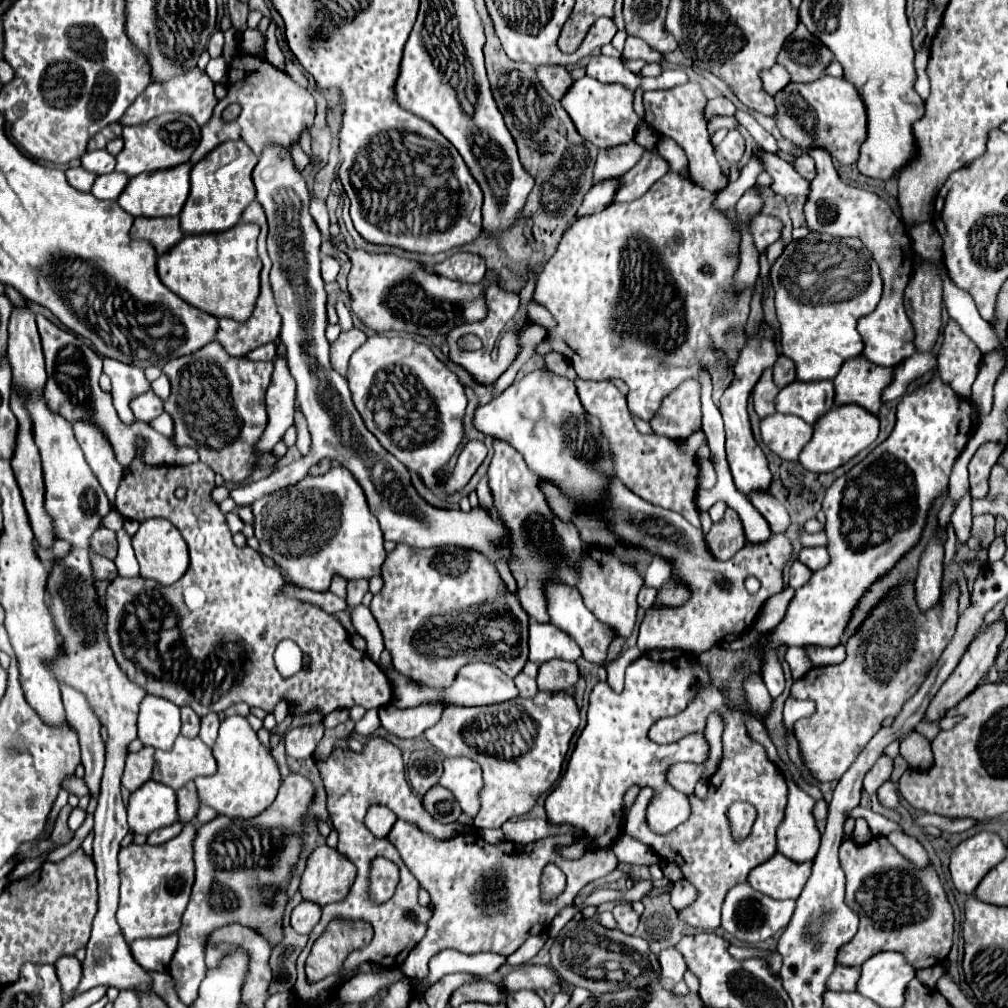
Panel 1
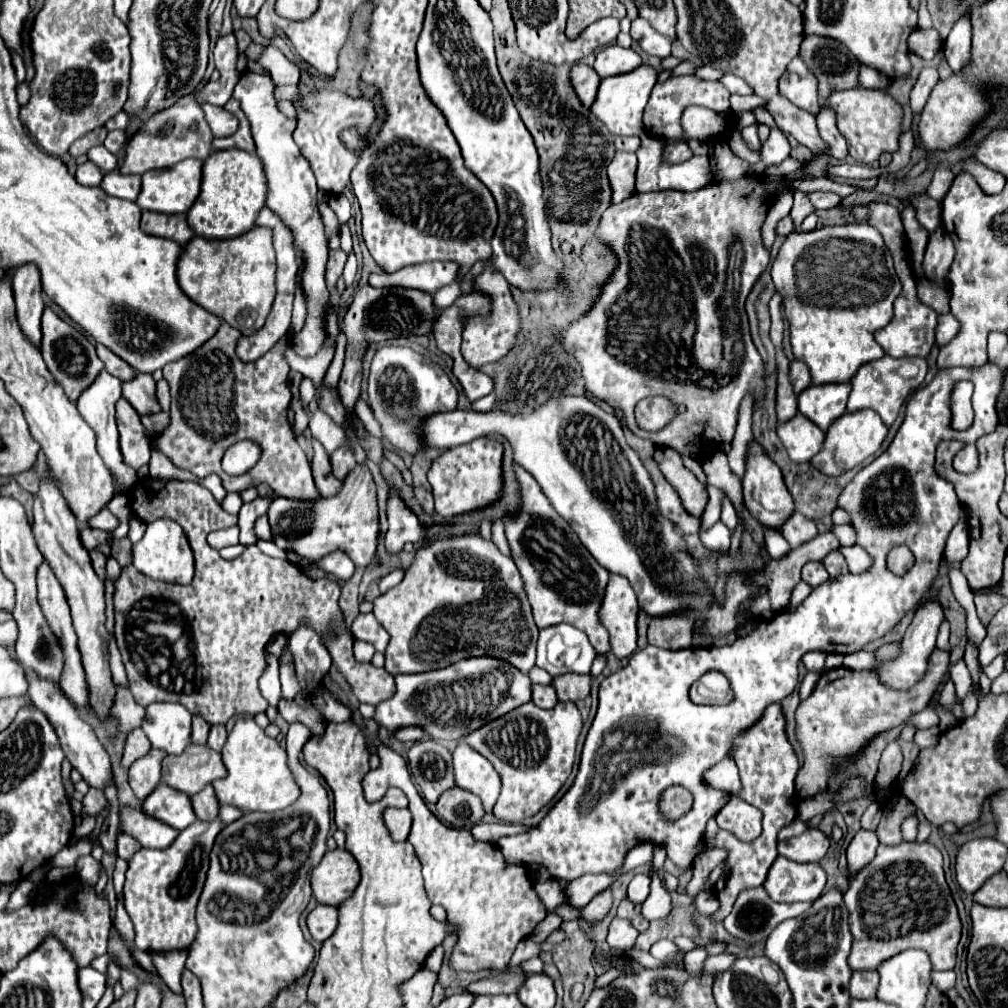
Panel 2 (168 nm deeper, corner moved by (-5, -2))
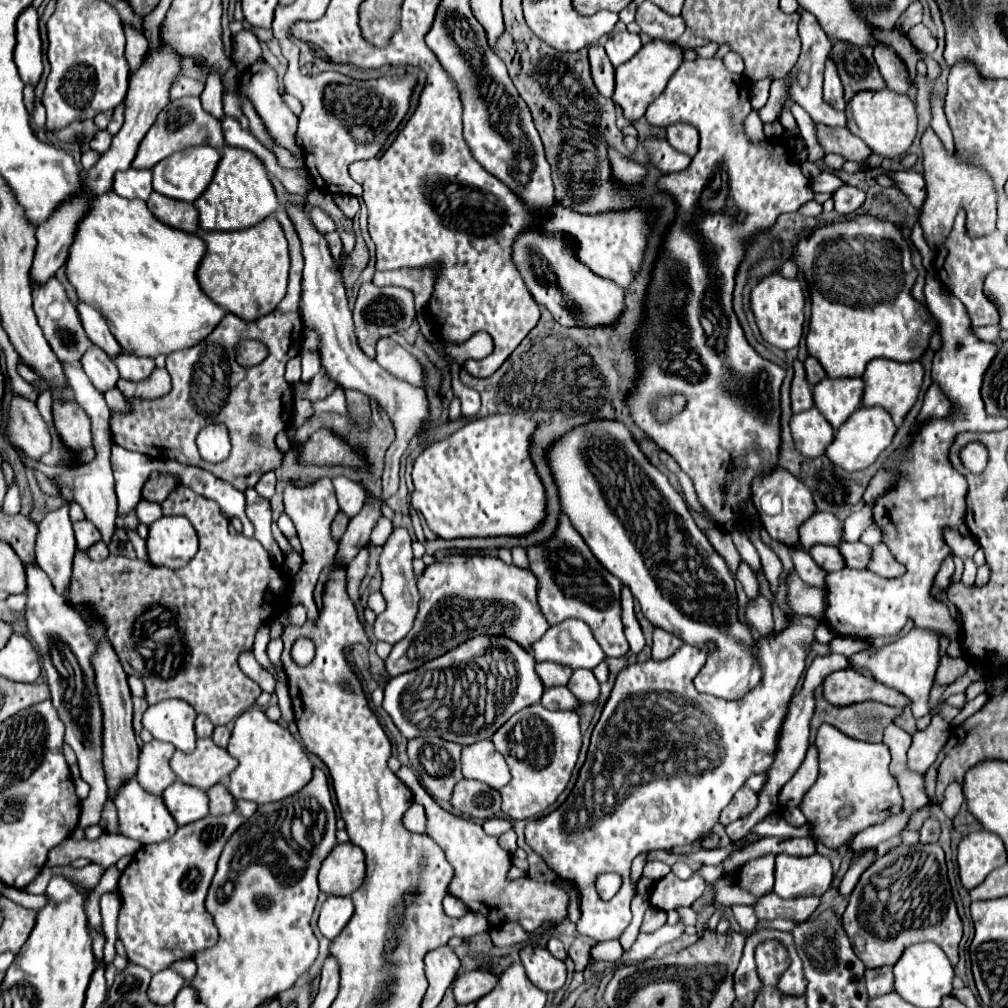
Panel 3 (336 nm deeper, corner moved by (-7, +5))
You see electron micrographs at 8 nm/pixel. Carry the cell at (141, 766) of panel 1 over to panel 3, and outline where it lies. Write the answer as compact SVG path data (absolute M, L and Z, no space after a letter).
M152 740L142 746L136 780L146 792L158 796L176 780L174 772L168 766L168 760L172 758L174 750L176 748L172 744L160 740Z

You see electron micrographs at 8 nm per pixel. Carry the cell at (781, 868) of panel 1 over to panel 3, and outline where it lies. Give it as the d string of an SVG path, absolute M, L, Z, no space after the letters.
M822 854L776 856L774 892L782 898L822 896L832 884L832 864Z

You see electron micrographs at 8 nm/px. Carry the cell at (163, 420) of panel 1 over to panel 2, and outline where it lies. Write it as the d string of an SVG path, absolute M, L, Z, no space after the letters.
M160 411L160 413L154 413L154 415L142 415L142 423L144 423L144 427L148 429L150 435L158 435L164 429L164 425L168 423L168 413Z

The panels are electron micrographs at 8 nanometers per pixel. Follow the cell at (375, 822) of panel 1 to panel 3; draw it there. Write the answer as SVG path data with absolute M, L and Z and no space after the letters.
M412 804L408 808L408 812L404 814L404 828L408 828L410 832L418 832L422 834L426 828L426 816L424 816L424 808L420 804Z

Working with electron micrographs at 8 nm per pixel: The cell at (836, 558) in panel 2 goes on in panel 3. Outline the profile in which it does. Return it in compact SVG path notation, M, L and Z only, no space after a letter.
M840 542L838 544L840 554L844 556L844 562L848 568L866 568L870 560L870 548L862 542Z

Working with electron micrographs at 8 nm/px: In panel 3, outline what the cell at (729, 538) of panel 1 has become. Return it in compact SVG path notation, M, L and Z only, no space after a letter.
M662 628L654 630L654 644L652 644L652 658L656 660L664 660L668 656L672 656L672 652L676 652L684 642L678 636L672 636L670 632L664 632Z

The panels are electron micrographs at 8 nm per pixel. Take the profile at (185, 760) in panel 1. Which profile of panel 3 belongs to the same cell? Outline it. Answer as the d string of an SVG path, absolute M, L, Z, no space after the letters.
M198 738L194 752L186 754L176 750L170 760L170 768L174 770L176 778L200 790L208 790L212 784L228 778L236 766L238 760L224 748L216 746L212 738Z

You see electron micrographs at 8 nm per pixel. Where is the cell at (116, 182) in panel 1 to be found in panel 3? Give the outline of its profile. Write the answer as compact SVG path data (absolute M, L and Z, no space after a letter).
M128 168L124 172L116 172L112 190L122 198L142 198L148 200L152 192L152 172Z

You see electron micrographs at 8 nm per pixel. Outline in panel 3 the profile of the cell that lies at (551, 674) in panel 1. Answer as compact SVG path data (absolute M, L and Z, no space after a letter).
M574 670L574 674L568 680L568 690L580 700L580 702L594 702L600 694L600 684L594 678L592 670Z

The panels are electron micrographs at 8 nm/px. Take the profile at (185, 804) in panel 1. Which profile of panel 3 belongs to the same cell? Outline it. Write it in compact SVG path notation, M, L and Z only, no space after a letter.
M222 782L208 788L206 794L208 794L208 800L210 800L210 814L220 816L220 814L234 812L234 798Z

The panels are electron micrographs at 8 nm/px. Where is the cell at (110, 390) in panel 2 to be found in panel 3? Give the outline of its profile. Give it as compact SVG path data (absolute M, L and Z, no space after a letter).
M92 346L84 356L82 356L82 370L86 372L86 376L90 378L90 382L94 384L94 388L98 392L106 392L110 388L116 388L116 382L120 378L118 368L112 360L108 360L108 354L104 350L100 350L98 346Z

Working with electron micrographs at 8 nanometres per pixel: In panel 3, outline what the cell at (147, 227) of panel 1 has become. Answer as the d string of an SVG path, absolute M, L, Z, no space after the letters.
M152 192L146 204L156 218L160 218L164 224L168 224L172 228L192 232L192 234L198 230L198 212L196 212L194 204L170 200L158 192Z

